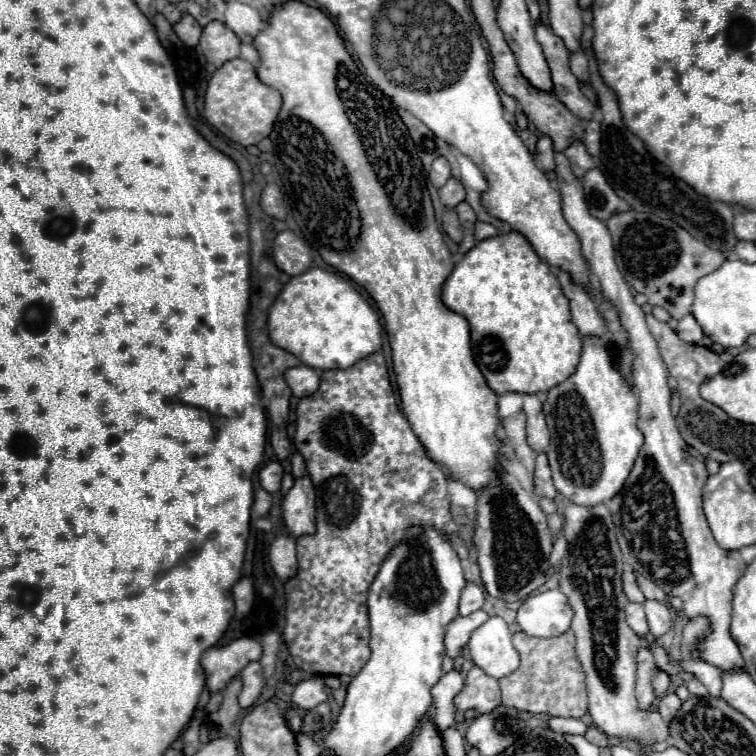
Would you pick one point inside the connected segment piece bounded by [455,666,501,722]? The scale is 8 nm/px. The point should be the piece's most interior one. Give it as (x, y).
(481, 693)

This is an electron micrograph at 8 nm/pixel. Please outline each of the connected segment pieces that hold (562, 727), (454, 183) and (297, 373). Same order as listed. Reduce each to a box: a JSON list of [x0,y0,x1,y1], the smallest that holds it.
[[547,718,587,735],[439,178,465,208],[285,366,319,398]]

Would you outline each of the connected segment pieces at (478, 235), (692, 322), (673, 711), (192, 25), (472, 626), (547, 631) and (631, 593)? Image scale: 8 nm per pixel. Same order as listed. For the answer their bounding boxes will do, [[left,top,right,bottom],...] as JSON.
[[473,222,497,240],[677,314,703,344],[659,694,681,722],[173,14,201,48],[445,610,489,658],[517,590,573,638],[623,570,645,602]]

